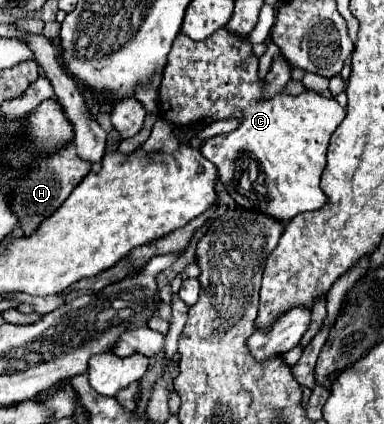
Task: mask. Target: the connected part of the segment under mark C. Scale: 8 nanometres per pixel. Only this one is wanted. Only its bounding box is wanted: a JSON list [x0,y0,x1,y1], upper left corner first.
[158,27,346,223]

